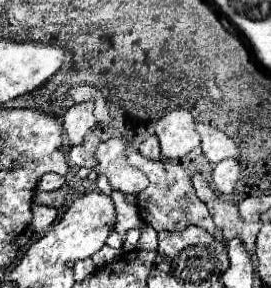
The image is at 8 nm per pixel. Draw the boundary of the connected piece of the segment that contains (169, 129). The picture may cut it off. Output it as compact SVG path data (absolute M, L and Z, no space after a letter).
M185 109L169 111L163 119L159 119L155 133L161 141L161 155L165 159L181 159L201 143L195 119Z

